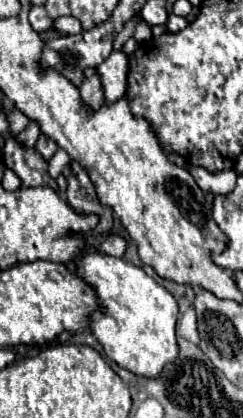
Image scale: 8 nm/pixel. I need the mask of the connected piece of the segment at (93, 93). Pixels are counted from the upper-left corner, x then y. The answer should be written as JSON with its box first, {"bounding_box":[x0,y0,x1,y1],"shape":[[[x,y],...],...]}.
{"bounding_box":[80,74,104,112],"shape":[[[98,74],[84,80],[84,84],[80,86],[80,98],[82,98],[82,104],[84,104],[88,110],[92,110],[92,112],[100,110],[100,106],[104,104],[104,98],[102,98]]]}

